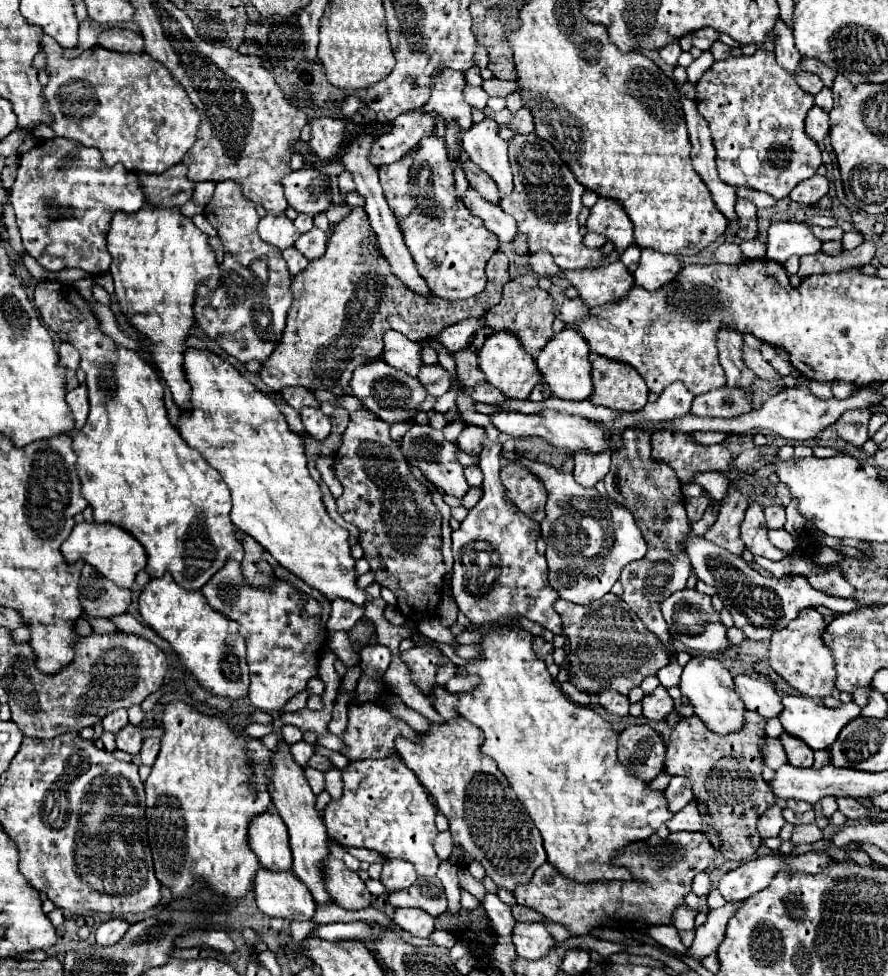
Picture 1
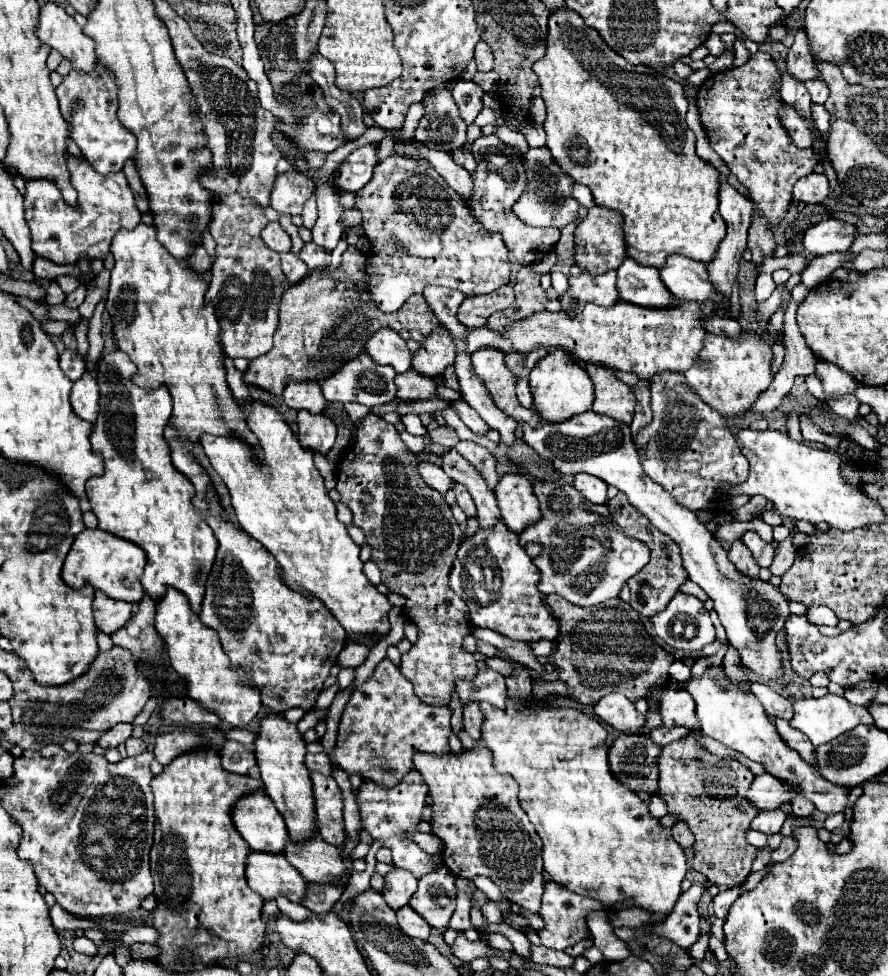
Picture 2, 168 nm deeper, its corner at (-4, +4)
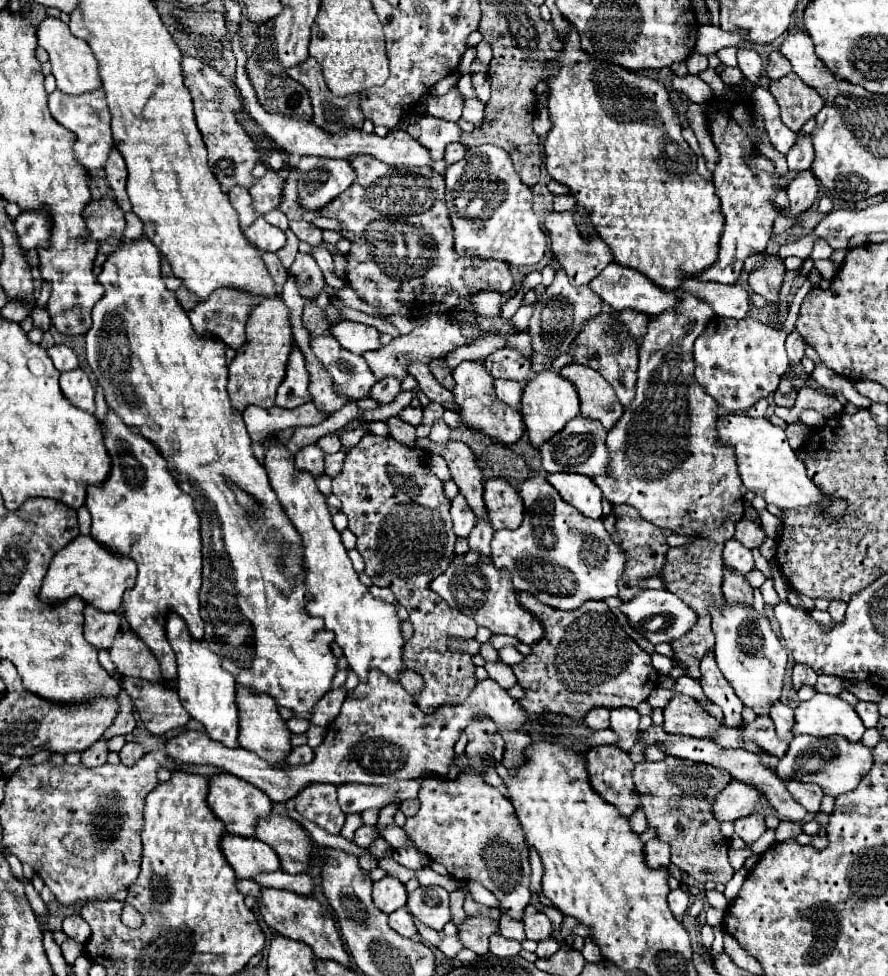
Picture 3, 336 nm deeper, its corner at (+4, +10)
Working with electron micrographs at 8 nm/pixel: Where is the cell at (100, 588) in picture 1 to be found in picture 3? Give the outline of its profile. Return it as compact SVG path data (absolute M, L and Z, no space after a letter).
M93 606L85 608L85 626L83 634L87 642L97 650L109 650L113 646L113 638L119 632L119 618L117 614L103 614Z

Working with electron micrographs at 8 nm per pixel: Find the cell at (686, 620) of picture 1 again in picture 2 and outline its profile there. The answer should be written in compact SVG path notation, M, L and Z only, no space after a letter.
M677 592L659 616L651 618L655 632L671 648L697 652L715 640L715 626L705 604L689 594Z

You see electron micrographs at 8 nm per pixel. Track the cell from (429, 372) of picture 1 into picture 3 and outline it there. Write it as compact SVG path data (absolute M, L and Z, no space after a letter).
M385 378L383 382L377 382L371 390L369 390L369 398L377 400L379 404L389 404L395 400L395 396L401 392L399 380L395 378Z

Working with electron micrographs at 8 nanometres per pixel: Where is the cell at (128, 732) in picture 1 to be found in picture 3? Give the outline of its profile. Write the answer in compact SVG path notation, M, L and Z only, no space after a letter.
M127 742L127 744L123 746L123 750L119 752L119 758L121 758L121 762L123 762L125 766L133 766L139 758L143 758L143 754L145 754L145 748L143 748L141 744L137 744L137 742Z

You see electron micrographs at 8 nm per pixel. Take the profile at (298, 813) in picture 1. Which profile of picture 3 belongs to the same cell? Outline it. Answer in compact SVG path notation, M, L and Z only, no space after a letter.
M237 684L237 708L239 708L239 744L267 762L285 764L285 758L289 756L291 750L289 744L291 732L287 730L285 720L279 716L273 698L267 694L255 694L253 690Z

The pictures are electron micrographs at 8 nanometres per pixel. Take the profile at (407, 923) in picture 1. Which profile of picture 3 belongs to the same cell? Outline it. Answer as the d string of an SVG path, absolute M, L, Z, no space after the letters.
M405 908L395 910L395 914L389 914L389 926L391 926L397 934L401 934L401 936L405 936L405 938L413 938L413 936L417 934L417 928L415 928L415 924L413 924L413 918L411 918L411 914L409 914Z

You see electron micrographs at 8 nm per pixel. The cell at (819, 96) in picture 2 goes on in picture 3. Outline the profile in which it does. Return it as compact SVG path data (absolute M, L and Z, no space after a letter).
M793 72L783 76L781 80L771 82L769 92L779 104L783 124L793 132L799 132L803 124L815 118L817 112L825 106L821 94L815 88L807 86L803 80L799 80Z

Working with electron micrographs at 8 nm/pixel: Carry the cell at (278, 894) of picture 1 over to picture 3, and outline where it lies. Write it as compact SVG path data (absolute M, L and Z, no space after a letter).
M225 832L221 838L221 850L239 878L253 878L255 874L281 868L277 854L257 838L243 838Z

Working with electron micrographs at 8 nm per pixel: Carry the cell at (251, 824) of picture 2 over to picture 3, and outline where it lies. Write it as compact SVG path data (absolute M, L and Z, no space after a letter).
M227 772L223 774L215 774L209 778L209 796L207 796L207 804L213 810L213 814L225 824L225 830L237 836L253 836L255 830L255 822L257 818L265 816L271 812L273 802L267 798L267 794L263 794L259 788L243 782L241 778L235 778Z

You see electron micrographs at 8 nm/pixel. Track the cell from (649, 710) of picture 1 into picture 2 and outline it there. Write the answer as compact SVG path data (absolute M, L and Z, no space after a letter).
M665 688L659 700L659 712L665 728L687 726L689 730L699 728L699 720L695 718L695 702L687 690Z

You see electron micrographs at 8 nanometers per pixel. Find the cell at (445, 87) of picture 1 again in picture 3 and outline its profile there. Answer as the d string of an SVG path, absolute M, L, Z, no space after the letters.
M425 114L415 124L411 124L407 132L431 152L433 160L441 160L445 146L459 142L461 128L455 122L439 122L439 118L429 118L429 114Z

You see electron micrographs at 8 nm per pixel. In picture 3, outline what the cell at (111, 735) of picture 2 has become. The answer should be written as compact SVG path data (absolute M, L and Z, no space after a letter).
M99 740L89 750L85 750L81 754L81 762L83 762L83 766L87 764L89 768L97 768L97 766L105 764L107 762L107 742L105 740Z

